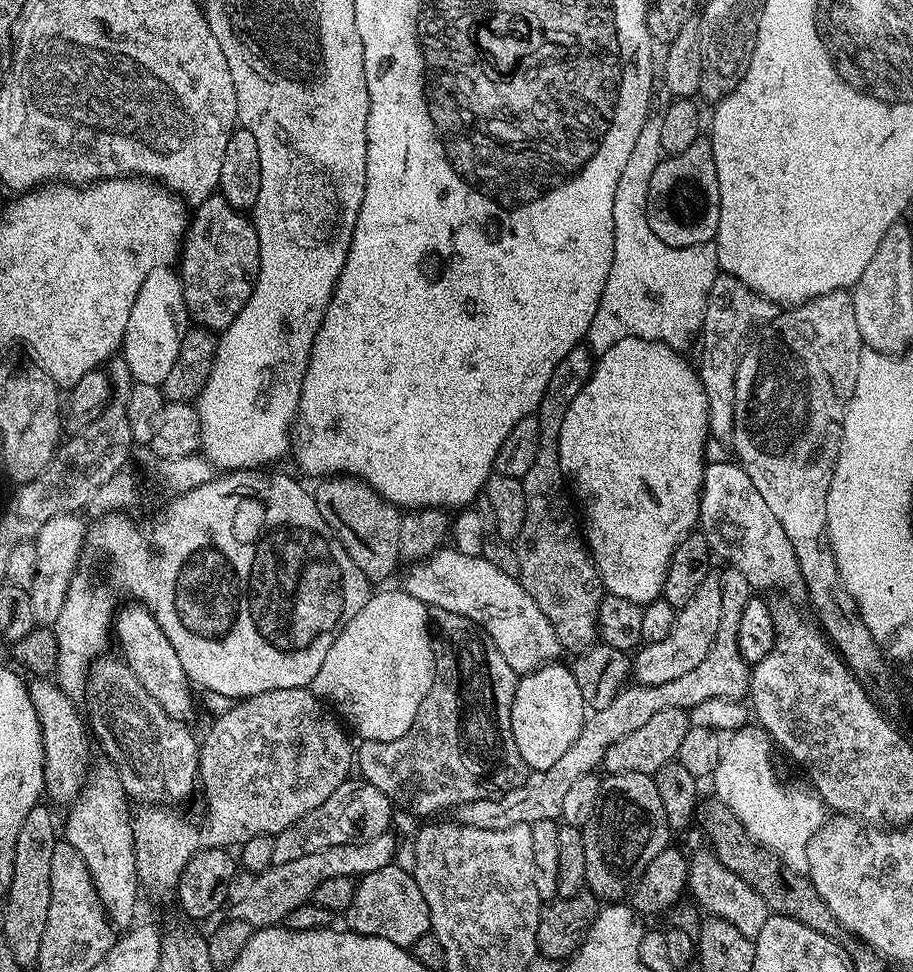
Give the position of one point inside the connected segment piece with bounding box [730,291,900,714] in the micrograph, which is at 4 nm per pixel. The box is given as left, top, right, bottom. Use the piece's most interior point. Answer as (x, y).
(792, 387)

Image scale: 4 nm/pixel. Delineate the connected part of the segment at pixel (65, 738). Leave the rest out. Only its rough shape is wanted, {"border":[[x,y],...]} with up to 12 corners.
{"border":[[52,678],[26,684],[44,790],[71,805],[89,775],[85,717]]}

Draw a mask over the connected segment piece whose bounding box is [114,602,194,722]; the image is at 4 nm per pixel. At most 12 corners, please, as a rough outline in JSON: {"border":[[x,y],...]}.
{"border":[[139,602],[115,613],[119,655],[170,718],[191,721],[194,685]]}

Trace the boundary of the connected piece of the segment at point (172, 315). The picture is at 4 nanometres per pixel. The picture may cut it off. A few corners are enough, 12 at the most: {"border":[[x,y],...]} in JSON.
{"border":[[173,271],[131,304],[120,345],[133,381],[162,385],[188,322]]}

